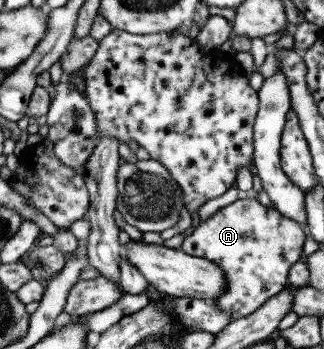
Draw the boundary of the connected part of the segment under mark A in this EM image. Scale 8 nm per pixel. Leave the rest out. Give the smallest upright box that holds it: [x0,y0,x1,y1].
[179,195,305,320]

